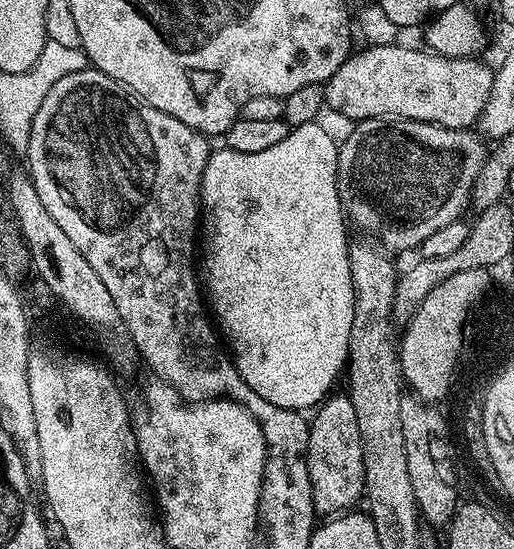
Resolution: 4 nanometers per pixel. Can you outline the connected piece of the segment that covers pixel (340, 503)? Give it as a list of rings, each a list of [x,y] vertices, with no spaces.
[[[334,392],[317,407],[315,418],[309,419],[308,448],[306,463],[308,464],[308,480],[312,484],[312,504],[318,516],[337,516],[349,511],[364,498],[366,481],[364,480],[364,448],[360,444],[360,424],[356,424],[356,408],[352,408],[349,393]]]

